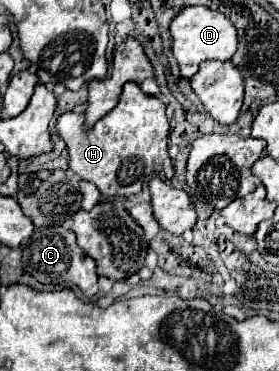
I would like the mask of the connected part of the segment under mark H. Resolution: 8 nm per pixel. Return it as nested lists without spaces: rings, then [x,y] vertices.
[[[126,83],[118,105],[106,113],[90,131],[80,127],[82,115],[64,113],[56,121],[56,131],[66,143],[70,153],[70,169],[84,181],[94,183],[104,197],[134,195],[142,191],[148,177],[158,175],[160,179],[172,179],[174,167],[168,157],[168,131],[170,123],[166,117],[166,105],[154,95],[146,95],[136,83]]]

